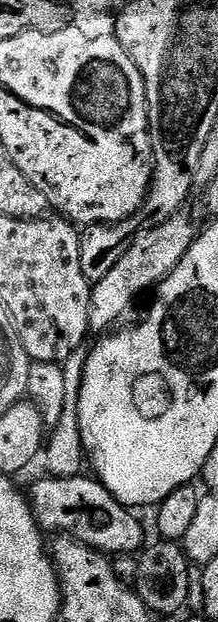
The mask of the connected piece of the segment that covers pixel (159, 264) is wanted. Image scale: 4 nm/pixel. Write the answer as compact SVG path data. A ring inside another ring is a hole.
M185 213L172 215L163 225L152 227L149 231L142 231L134 239L132 245L119 257L119 265L114 265L111 273L100 281L92 284L93 296L91 297L91 309L89 310L89 325L94 332L105 333L116 319L121 319L129 311L129 306L140 297L144 291L156 288L169 274L183 261L183 257L191 249L191 245L197 239L198 228L193 228L191 220Z

